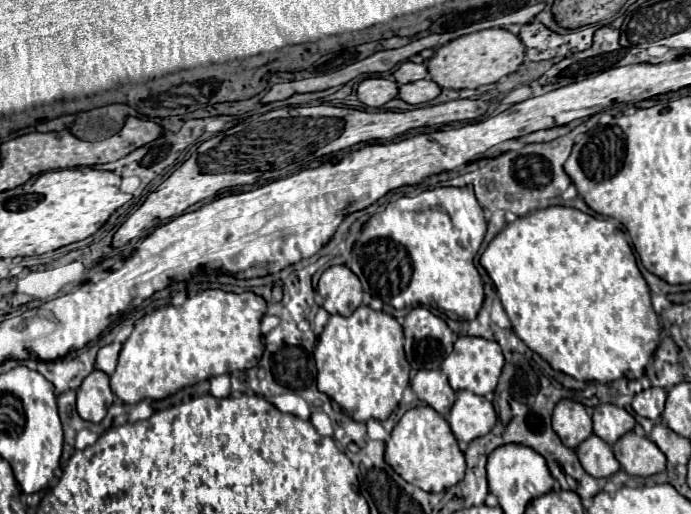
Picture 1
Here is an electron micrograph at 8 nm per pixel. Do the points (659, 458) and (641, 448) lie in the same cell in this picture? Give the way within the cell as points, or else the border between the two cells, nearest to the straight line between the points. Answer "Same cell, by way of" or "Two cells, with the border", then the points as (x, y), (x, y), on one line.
Same cell, by way of (649, 452)

